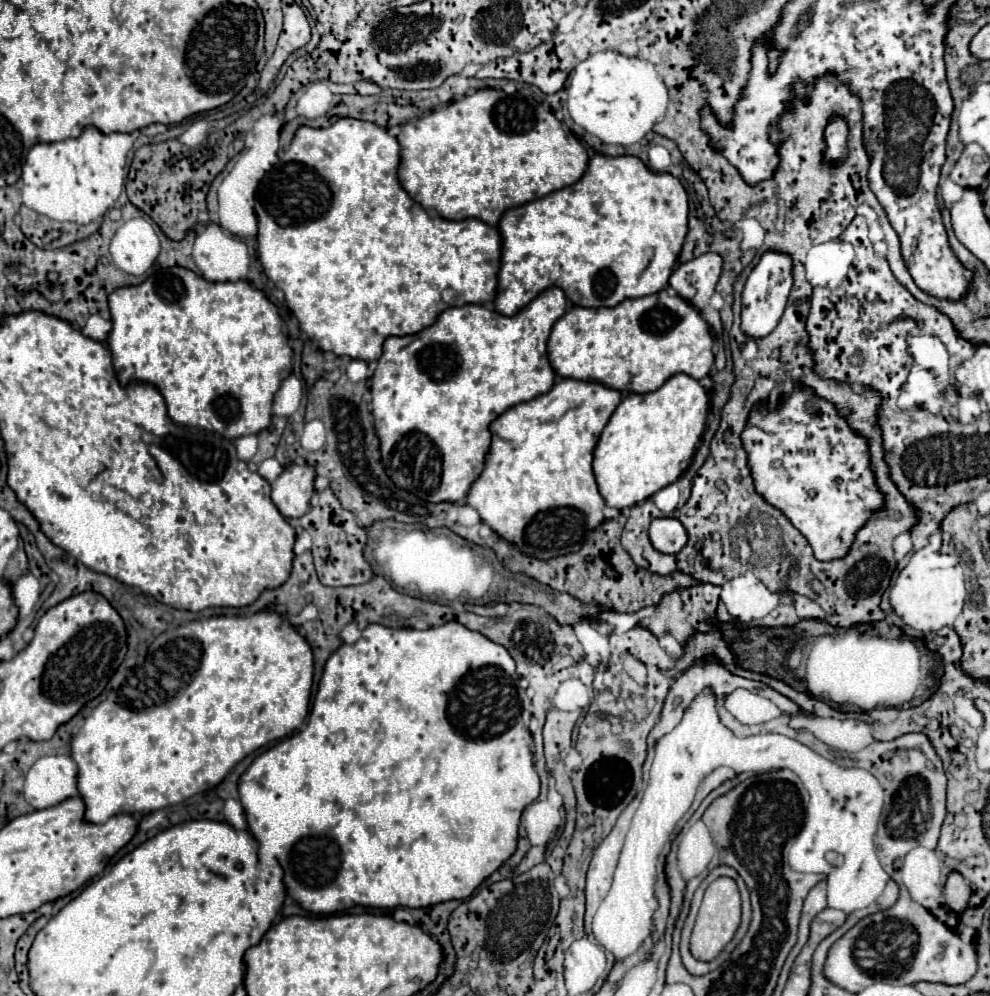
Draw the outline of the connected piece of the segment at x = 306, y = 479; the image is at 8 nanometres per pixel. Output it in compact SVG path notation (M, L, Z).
M290 464L272 482L272 502L284 518L300 518L308 512L310 498L314 494L314 468L304 464Z

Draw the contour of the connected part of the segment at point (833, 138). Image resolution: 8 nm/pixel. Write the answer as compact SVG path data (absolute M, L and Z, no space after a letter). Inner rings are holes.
M830 118L826 126L826 160L828 162L840 162L844 160L846 152L846 138L848 138L848 126L842 118Z

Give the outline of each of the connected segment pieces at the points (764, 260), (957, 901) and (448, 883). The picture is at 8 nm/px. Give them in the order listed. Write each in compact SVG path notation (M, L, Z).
M766 252L756 264L756 268L750 272L746 286L742 290L742 314L740 314L742 332L750 338L768 336L780 322L784 304L788 302L790 288L792 288L792 258L776 252Z
M950 872L946 886L944 886L944 898L946 898L946 906L954 912L962 912L970 900L970 886L966 884L964 876L960 876L960 872Z
M446 622L442 626L432 626L428 630L414 630L414 628L386 628L380 624L370 624L368 628L362 630L360 640L356 640L354 644L342 644L326 662L324 666L324 674L320 678L318 684L318 692L314 696L312 702L312 710L308 716L308 724L306 724L306 732L296 732L288 738L284 738L282 742L278 742L276 746L272 746L270 750L266 750L264 754L260 754L250 766L248 770L240 776L238 780L238 794L240 794L240 804L244 808L246 814L246 822L248 822L248 832L254 836L254 840L260 846L260 854L274 854L276 860L280 862L282 870L284 870L284 886L290 898L294 898L306 912L314 912L314 914L336 914L336 912L344 912L352 906L372 906L372 908L396 908L396 906L408 906L408 908L426 908L432 904L440 904L440 902L448 902L448 900L466 900L494 870L498 870L516 850L516 842L518 842L518 824L520 824L520 814L524 810L526 804L530 804L532 800L538 798L540 794L540 778L534 770L534 760L532 760L532 752L530 752L530 744L532 744L532 736L528 730L528 722L530 722L530 698L526 698L524 690L520 688L520 676L516 674L516 666L512 656L508 656L508 650L492 640L488 640L486 636L482 636L480 632L468 630L466 626L458 624L458 622Z

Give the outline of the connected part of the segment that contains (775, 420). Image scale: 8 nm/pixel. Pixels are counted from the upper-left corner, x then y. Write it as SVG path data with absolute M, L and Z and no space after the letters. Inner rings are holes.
M798 382L792 394L782 398L776 408L766 408L766 402L752 406L746 428L740 434L742 446L748 454L748 468L756 492L772 506L780 508L788 520L806 536L818 560L846 558L858 530L872 518L874 512L884 510L884 494L876 486L870 466L870 444L856 434L832 402L816 396L812 388Z

